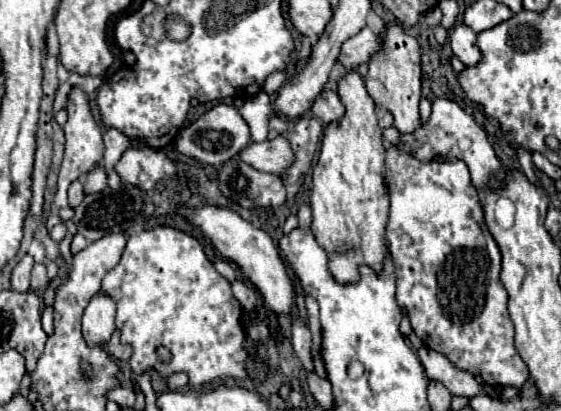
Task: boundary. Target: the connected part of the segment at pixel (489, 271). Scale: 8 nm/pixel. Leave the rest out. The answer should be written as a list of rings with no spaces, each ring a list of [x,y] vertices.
[[[390,146],[386,150],[386,186],[390,194],[386,238],[396,264],[396,302],[406,310],[416,336],[424,346],[442,352],[454,366],[480,376],[486,384],[522,388],[530,372],[514,348],[508,292],[500,282],[498,260],[490,258],[488,234],[478,224],[478,220],[484,220],[484,212],[468,166],[462,160],[430,160],[422,164],[398,146]]]

